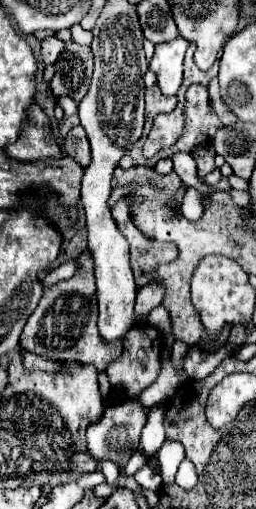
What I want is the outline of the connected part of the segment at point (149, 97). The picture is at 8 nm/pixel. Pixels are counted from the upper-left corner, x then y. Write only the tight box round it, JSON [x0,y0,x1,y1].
[145,85,177,129]

